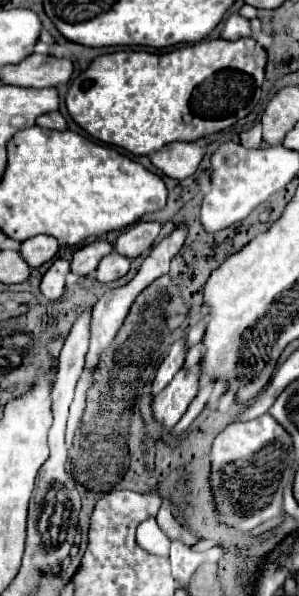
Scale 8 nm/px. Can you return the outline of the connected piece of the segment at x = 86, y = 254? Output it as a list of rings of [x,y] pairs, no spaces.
[[[95,240],[91,244],[85,244],[73,254],[71,260],[71,272],[77,276],[87,276],[93,274],[101,262],[103,256],[107,256],[113,250],[113,246],[105,240]]]

